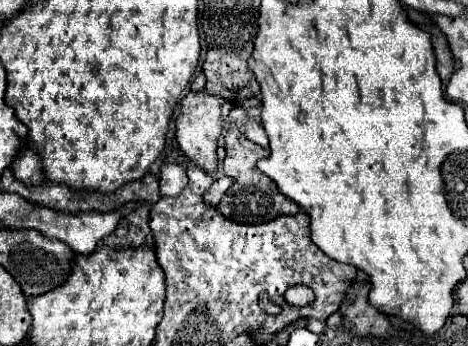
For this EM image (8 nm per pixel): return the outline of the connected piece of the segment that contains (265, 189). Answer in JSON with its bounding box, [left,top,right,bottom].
[219,128,299,224]

